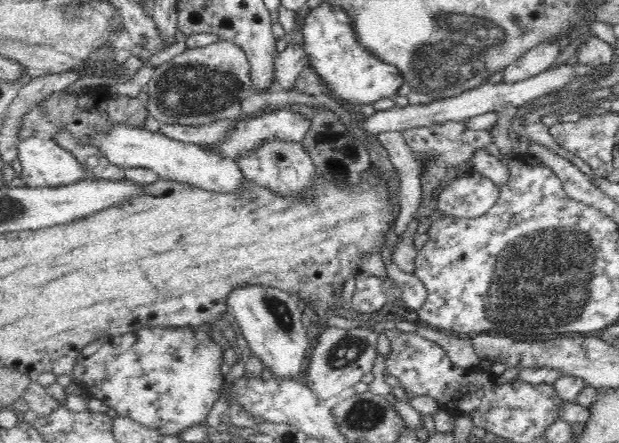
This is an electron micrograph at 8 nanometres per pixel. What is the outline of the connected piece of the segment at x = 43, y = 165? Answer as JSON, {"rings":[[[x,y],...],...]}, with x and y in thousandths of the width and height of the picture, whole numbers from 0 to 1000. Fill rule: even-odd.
{"rings":[[[63,305],[36,314],[27,327],[29,359],[36,372],[36,404],[47,424],[100,422],[141,404],[141,379],[90,316]]]}

